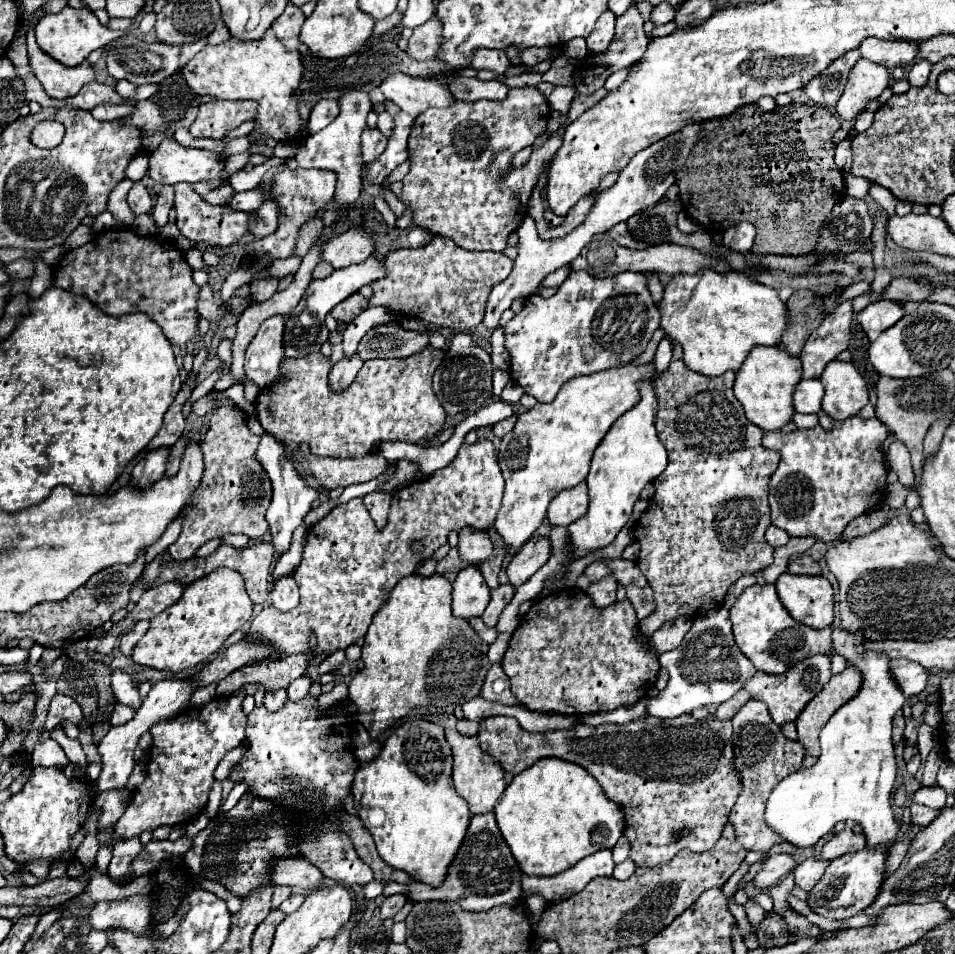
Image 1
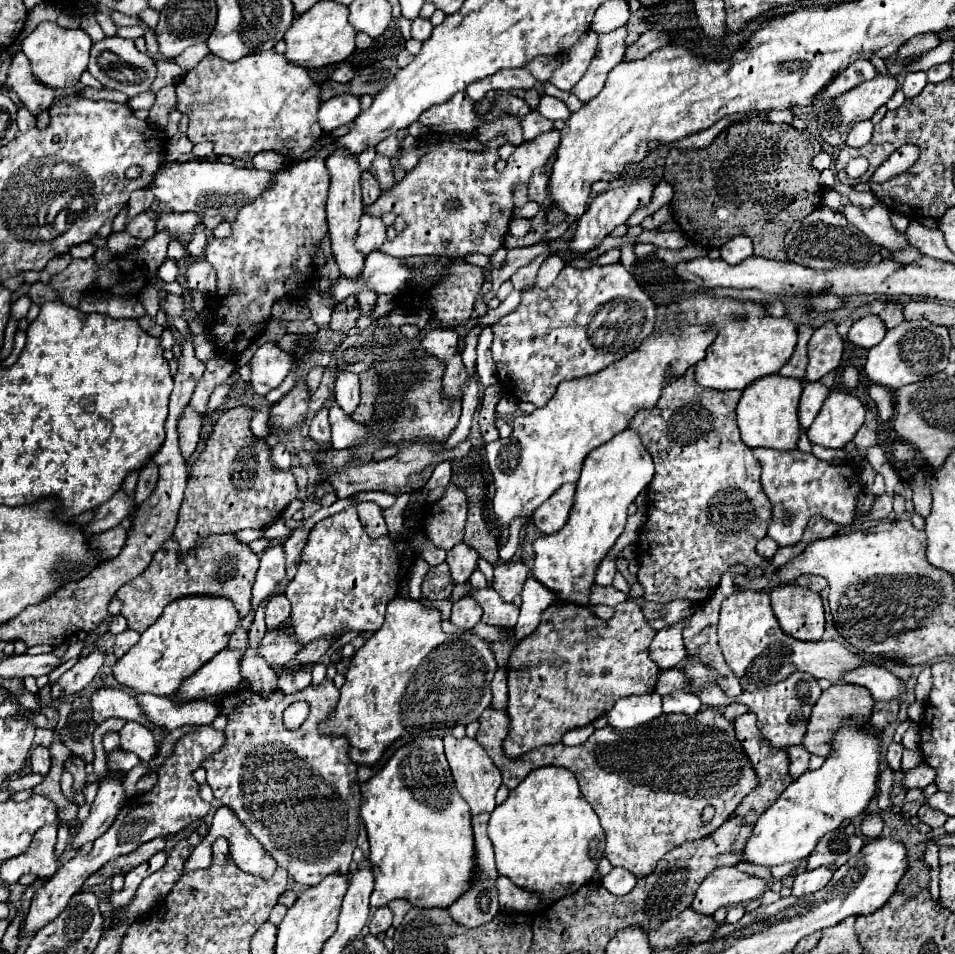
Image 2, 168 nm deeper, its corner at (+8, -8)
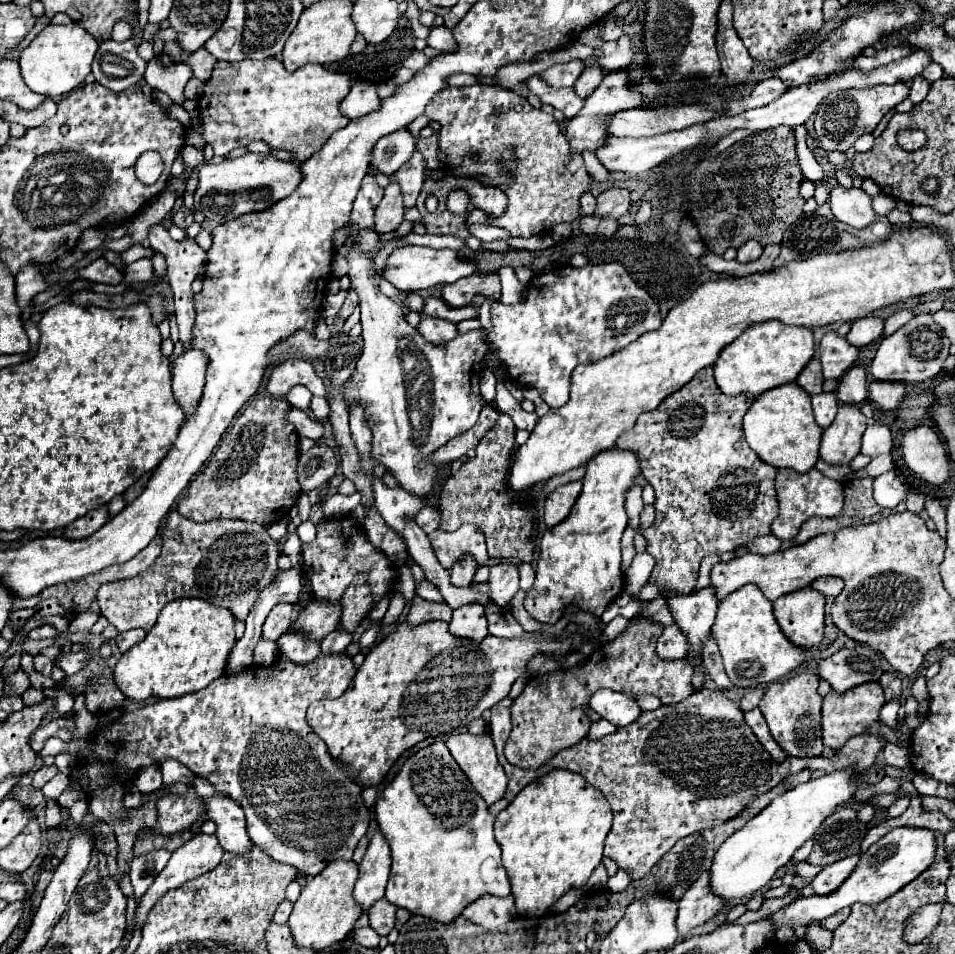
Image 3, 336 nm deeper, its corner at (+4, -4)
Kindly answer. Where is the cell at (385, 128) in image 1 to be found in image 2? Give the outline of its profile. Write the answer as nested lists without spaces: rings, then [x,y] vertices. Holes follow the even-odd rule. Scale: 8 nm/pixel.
[[[388,136],[388,138],[384,138],[384,140],[376,146],[376,152],[380,152],[380,154],[384,154],[384,156],[390,158],[390,156],[396,152],[396,148],[398,148],[396,136]]]

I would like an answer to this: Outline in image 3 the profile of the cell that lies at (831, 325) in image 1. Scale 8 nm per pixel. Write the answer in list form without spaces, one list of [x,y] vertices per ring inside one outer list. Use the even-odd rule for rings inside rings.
[[[828,332],[820,342],[820,360],[824,378],[842,378],[848,368],[854,366],[858,358],[858,348],[848,344],[836,332]]]

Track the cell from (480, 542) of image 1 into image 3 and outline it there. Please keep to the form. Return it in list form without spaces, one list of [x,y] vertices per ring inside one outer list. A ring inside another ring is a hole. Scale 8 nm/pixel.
[[[464,556],[462,560],[458,560],[454,564],[454,568],[450,570],[452,572],[452,584],[454,586],[470,586],[472,584],[472,578],[476,574],[476,560],[472,556]]]

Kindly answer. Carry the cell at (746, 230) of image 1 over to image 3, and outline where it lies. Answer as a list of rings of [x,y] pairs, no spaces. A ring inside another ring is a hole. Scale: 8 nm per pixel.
[[[750,240],[750,242],[746,242],[740,250],[738,250],[738,262],[754,262],[754,260],[758,260],[760,256],[762,256],[762,250],[764,250],[764,246],[760,244],[760,242],[756,242],[756,240]]]

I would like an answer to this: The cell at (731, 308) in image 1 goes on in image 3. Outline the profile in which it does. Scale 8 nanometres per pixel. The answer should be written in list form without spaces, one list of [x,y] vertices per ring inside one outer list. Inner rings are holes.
[[[772,320],[748,328],[738,340],[728,344],[722,350],[718,362],[714,364],[714,376],[720,390],[728,396],[736,396],[742,392],[760,396],[766,390],[794,382],[814,354],[816,354],[816,344],[810,328],[784,326]]]

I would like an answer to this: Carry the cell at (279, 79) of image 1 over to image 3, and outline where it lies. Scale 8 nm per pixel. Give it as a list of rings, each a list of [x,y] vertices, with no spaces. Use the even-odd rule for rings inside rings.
[[[276,58],[242,60],[236,64],[216,62],[212,78],[206,82],[204,94],[198,100],[204,140],[214,148],[216,156],[262,140],[270,148],[290,152],[302,164],[338,128],[350,122],[338,108],[350,88],[352,80],[348,74],[332,72],[320,64],[308,64],[296,72],[288,72]]]

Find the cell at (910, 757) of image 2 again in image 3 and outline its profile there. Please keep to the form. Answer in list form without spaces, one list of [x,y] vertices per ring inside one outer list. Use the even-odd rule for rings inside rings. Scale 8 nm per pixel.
[[[878,682],[860,684],[860,688],[850,688],[844,694],[830,692],[822,702],[822,740],[824,740],[824,746],[828,746],[832,750],[840,750],[850,738],[868,732],[868,734],[879,734],[888,742],[898,744],[903,748],[910,748],[910,735],[906,735],[900,740],[896,731],[880,722],[880,708],[884,706],[884,702],[886,702],[884,690]]]

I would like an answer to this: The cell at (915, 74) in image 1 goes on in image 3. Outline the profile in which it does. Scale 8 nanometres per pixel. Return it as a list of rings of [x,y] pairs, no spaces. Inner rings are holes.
[[[916,76],[916,78],[912,80],[912,84],[910,84],[910,100],[912,100],[914,104],[920,104],[920,102],[926,98],[928,90],[930,90],[930,84],[928,84],[924,78]]]

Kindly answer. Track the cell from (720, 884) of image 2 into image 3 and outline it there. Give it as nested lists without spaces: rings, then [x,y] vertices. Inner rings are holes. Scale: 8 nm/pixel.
[[[702,872],[696,882],[692,882],[692,886],[688,886],[686,894],[680,898],[680,908],[678,908],[678,916],[676,916],[676,930],[680,934],[704,924],[706,920],[710,920],[712,916],[718,914],[718,910],[722,910],[724,900],[714,896],[708,890],[708,874]]]

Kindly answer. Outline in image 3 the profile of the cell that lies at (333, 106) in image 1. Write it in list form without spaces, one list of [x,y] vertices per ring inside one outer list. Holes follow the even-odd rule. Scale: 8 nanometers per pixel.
[[[356,82],[352,92],[340,104],[342,114],[350,120],[362,118],[368,112],[376,112],[376,108],[380,108],[380,98],[376,86],[370,82]]]

